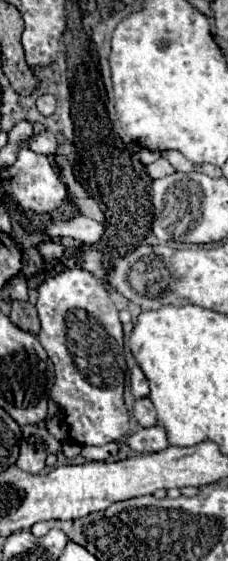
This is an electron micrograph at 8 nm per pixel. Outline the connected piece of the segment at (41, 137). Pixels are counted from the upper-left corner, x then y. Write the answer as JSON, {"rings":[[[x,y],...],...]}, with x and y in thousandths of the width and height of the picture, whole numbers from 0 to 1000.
{"rings":[[[189,232],[189,235],[136,242],[136,250],[127,250],[127,264],[136,264],[145,271],[162,271],[162,275],[197,275],[197,278],[215,278],[215,275],[241,275],[241,267],[250,267],[250,250],[241,250],[232,235]]]}

